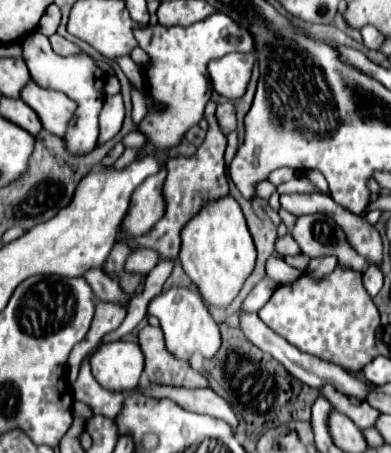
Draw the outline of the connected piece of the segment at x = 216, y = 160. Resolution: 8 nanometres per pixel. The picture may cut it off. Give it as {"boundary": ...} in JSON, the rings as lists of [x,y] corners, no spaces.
{"boundary":[[[210,100],[204,108],[204,118],[208,120],[208,134],[206,134],[206,140],[202,142],[202,146],[196,150],[196,154],[190,158],[178,156],[178,158],[168,160],[168,166],[166,166],[168,178],[164,184],[164,196],[166,196],[164,218],[152,228],[152,232],[130,240],[142,248],[154,248],[160,254],[160,258],[176,260],[178,252],[180,252],[180,230],[182,230],[182,226],[190,220],[190,216],[194,216],[196,210],[200,210],[200,206],[204,202],[218,200],[218,198],[228,194],[228,180],[224,174],[226,136],[220,132],[214,110],[216,110],[216,102]]]}

